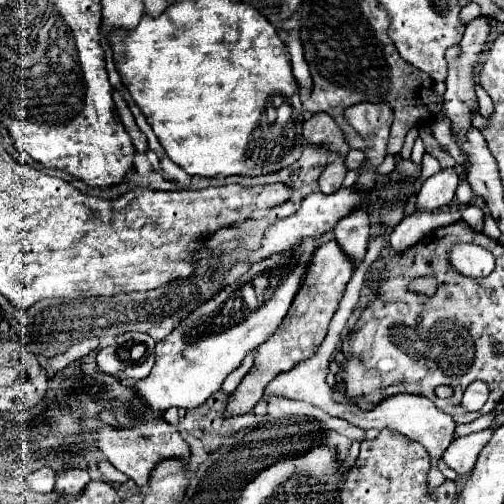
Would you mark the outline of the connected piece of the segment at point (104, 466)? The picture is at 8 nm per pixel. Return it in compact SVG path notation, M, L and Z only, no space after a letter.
M101 459L97 467L99 467L101 475L103 475L107 481L117 481L117 483L127 481L127 475L125 475L125 473L121 473L121 471L117 471L117 469L107 461L107 459Z

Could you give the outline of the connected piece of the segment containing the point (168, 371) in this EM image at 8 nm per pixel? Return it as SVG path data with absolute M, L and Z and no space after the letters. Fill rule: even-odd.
M309 237L303 239L295 249L271 255L251 265L241 279L227 285L211 301L193 311L173 333L157 343L157 363L149 377L135 383L137 395L141 395L157 413L165 413L169 407L191 409L205 403L215 391L221 389L225 377L239 367L247 351L259 347L265 337L277 329L283 315L289 311L295 293L303 285L317 245L319 239ZM261 273L267 275L267 287L271 287L271 295L257 295L259 305L251 307L251 303L241 297L241 289L245 283L253 283L253 279ZM205 335L209 335L209 339L205 339Z

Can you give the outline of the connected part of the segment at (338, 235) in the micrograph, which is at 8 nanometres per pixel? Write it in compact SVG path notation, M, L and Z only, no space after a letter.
M357 207L347 217L339 219L333 229L335 241L343 247L345 253L359 265L365 257L369 243L369 213L365 207Z

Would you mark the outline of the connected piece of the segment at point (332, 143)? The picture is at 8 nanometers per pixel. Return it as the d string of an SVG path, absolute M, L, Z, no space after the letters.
M325 113L309 115L305 119L305 123L303 123L303 135L305 135L305 139L309 143L313 143L313 145L325 145L325 147L329 147L335 153L347 155L347 151L349 151L349 145L345 143L341 129Z

